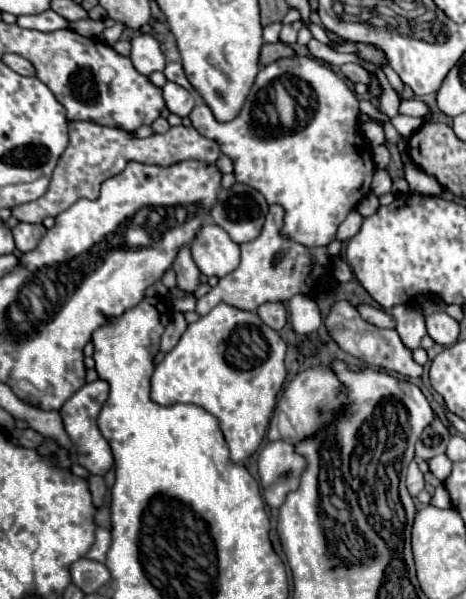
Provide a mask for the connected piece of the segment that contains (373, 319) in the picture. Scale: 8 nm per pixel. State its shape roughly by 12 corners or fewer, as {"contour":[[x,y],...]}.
{"contour":[[360,303],[356,309],[364,321],[376,327],[396,327],[386,311]]}

